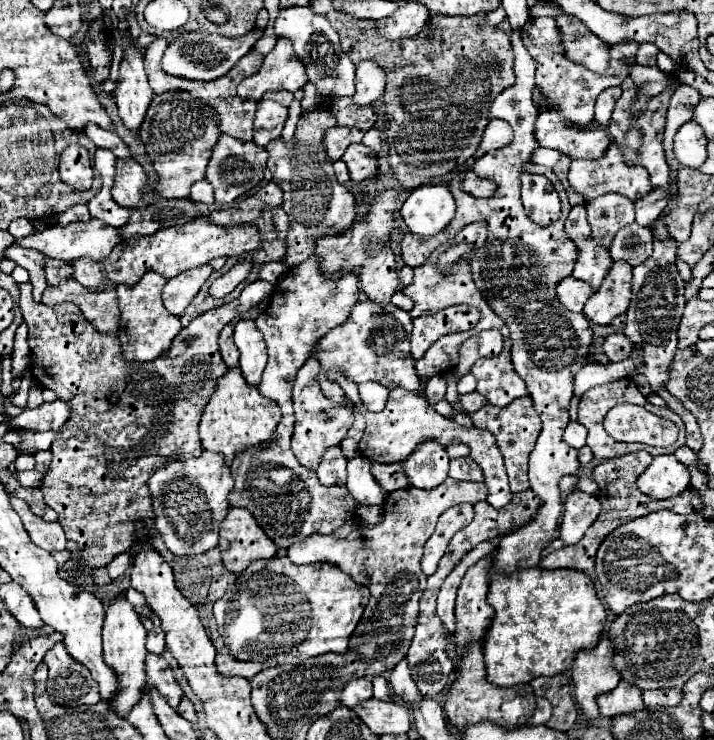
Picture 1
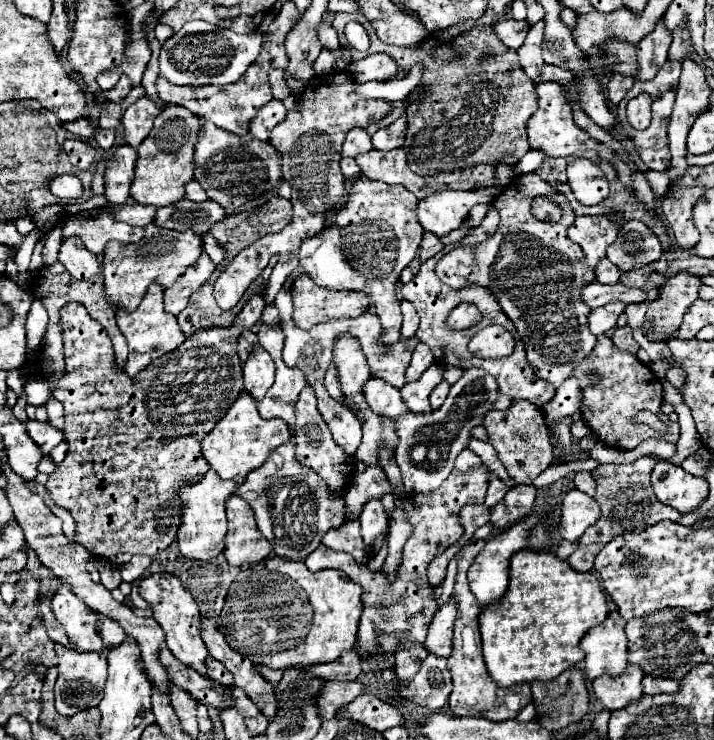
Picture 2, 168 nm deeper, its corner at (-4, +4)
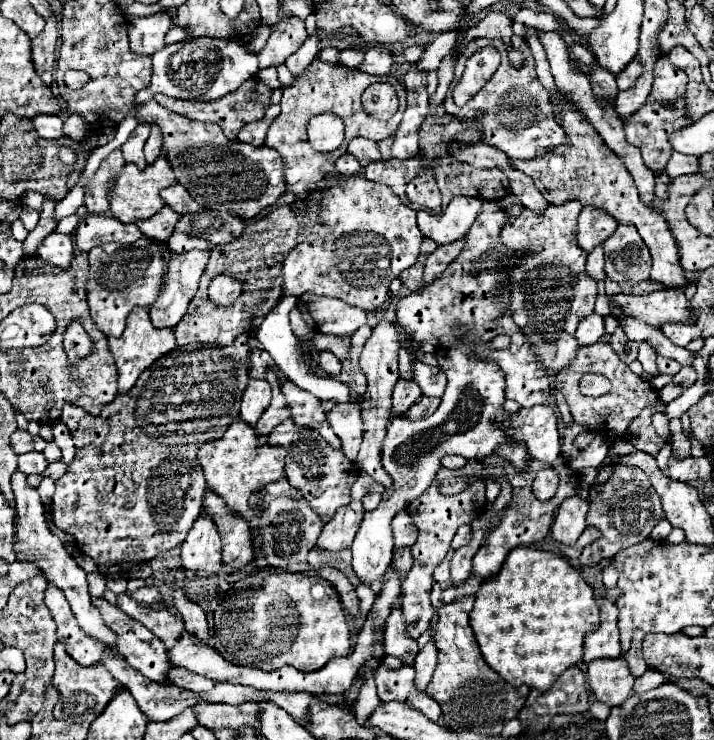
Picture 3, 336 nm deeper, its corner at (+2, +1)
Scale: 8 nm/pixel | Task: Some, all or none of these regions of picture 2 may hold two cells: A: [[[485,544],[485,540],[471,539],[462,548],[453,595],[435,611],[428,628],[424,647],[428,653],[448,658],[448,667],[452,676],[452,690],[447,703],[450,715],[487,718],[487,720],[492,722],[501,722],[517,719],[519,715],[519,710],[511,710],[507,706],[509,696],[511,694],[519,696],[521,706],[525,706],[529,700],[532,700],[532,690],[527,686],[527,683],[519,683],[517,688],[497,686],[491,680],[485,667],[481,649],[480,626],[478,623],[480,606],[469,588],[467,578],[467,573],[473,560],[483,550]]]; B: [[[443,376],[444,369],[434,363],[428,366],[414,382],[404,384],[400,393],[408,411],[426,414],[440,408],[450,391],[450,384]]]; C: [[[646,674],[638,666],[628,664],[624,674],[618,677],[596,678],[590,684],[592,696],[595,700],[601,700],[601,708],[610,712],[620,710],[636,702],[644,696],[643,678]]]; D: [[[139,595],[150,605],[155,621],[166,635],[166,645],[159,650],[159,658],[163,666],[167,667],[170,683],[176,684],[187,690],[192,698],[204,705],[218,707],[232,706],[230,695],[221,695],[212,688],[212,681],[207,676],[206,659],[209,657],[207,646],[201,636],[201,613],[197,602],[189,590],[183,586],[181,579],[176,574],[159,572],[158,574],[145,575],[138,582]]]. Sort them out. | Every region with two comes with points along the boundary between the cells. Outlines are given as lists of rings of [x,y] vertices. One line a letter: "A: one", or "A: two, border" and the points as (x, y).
A: two, border (453, 594), (454, 601), (457, 604), (457, 617), (453, 622), (452, 649), (448, 657)
B: two, border (444, 379), (429, 394), (428, 401), (434, 408)
C: one
D: two, border (166, 644), (168, 649), (179, 660), (208, 679)

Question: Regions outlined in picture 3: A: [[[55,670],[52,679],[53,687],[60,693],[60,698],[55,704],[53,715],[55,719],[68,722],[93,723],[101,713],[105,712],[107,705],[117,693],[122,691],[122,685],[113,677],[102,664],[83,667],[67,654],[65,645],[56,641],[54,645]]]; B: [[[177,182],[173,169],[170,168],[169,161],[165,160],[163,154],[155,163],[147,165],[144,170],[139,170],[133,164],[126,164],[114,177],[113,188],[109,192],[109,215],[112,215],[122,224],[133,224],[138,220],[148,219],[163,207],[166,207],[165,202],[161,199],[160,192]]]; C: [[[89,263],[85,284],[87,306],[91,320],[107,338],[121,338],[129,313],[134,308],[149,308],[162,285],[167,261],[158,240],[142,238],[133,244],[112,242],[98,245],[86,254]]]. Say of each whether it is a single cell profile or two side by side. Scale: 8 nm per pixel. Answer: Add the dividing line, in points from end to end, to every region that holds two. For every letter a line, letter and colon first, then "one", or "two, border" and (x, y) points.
A: one
B: one
C: one

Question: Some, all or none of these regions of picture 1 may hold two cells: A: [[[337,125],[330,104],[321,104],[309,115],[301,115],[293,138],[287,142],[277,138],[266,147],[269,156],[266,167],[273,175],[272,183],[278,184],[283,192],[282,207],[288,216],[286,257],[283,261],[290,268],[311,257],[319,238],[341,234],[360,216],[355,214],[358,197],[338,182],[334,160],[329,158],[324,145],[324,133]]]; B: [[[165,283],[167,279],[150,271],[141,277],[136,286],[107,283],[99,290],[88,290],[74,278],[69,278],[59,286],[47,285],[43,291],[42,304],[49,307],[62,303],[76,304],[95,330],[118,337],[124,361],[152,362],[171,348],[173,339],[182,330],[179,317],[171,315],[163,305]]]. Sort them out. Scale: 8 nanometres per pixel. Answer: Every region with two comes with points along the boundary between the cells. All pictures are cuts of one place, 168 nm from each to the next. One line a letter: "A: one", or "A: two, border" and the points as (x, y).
A: one
B: two, border (116, 286), (115, 293), (119, 311), (118, 336)

